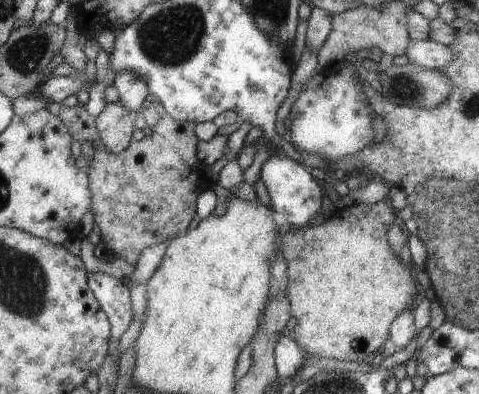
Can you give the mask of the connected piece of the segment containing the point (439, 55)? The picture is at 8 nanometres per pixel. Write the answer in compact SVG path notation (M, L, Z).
M433 40L410 41L405 55L408 57L409 63L430 70L440 70L454 58L447 46L435 43Z

